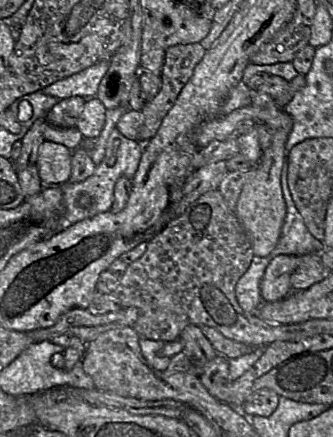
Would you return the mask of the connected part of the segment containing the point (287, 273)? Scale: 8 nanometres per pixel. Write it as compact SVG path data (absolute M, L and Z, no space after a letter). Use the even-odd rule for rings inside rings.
M278 255L272 257L260 282L261 296L264 302L286 298L294 290L291 275L299 265L300 256Z

